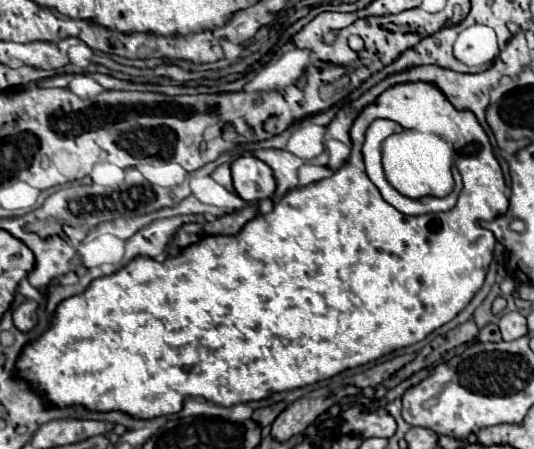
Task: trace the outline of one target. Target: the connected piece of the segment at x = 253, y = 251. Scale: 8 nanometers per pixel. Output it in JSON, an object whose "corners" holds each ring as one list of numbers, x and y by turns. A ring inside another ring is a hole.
{"corners":[[415,81,415,83,397,83,397,85,389,87,387,91,383,91,371,105,367,105,363,109,363,113,357,115,349,135,351,135,353,149,351,149,347,163,339,171,335,171,327,179,321,179,321,181,311,183,307,187,297,187,295,191,289,191,273,207,271,213,251,219,243,227,243,231,239,231,237,235,229,235,229,237,217,235,211,239,203,239,203,243,195,243,195,247,187,247,187,251,181,251,179,255,167,257,163,263,157,263,153,259,133,259,129,265,125,265,117,273,95,279,85,293,65,299,55,311,51,329,45,331,37,341,33,341,31,345,27,345,23,349,23,355,17,363,19,375,25,377,27,381,31,381,31,385,37,391,43,391,55,407,85,405,91,411,119,409,119,411,125,411,125,413,139,417,139,419,151,419,151,417,159,417,159,415,179,413,183,399,191,397,191,395,205,397,207,401,213,401,213,403,223,405,223,407,231,407,237,403,261,401,261,399,269,397,273,391,281,393,281,391,305,387,305,385,329,379,341,371,375,361,383,355,389,355,391,351,419,343,431,331,435,331,437,327,455,319,457,313,461,313,469,305,469,301,475,297,475,293,483,287,489,265,493,261,495,235,491,231,483,229,481,221,495,219,495,217,503,215,509,207,508,187,485,129,479,125,477,117,471,111,455,109,453,103,445,97,445,93,435,83],[377,117,395,119,399,125,403,125,407,129,399,135,391,135,391,139,387,139,387,143,383,143,383,167,385,167,387,179,391,179,393,187,397,191,403,191,407,197,412,199,420,199,423,195,447,195,447,191,451,191,451,187,453,187,451,163,455,163,463,175,463,191,459,195,459,203,455,205,455,209,451,209,447,213,437,213,437,215,403,217,397,213,397,209,393,209,389,203,385,203,381,199,377,187,365,175,363,157,361,157,365,129],[451,149,457,151,457,159,451,157]]}

